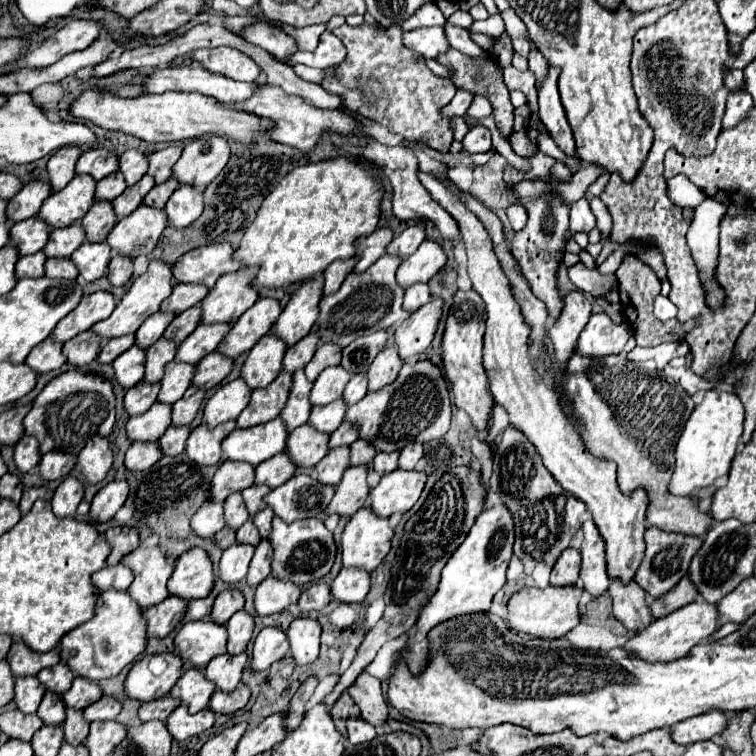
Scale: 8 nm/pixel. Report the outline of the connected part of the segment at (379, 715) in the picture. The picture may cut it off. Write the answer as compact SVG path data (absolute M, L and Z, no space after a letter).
M363 672L355 680L355 684L349 686L349 694L355 700L355 704L361 710L361 718L373 726L381 726L389 714L387 714L387 704L381 696L381 682L373 678L371 674Z

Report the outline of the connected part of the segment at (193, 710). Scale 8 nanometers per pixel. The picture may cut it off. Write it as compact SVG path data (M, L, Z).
M189 668L177 680L177 684L169 692L169 696L179 698L183 704L187 704L189 714L197 714L199 710L203 710L209 704L209 698L213 692L215 692L215 686L209 680L205 680L203 670Z

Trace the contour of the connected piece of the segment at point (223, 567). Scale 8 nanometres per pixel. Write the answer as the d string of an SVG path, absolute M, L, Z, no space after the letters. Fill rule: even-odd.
M235 544L223 552L219 562L219 576L225 584L237 584L247 576L247 566L253 558L253 546Z

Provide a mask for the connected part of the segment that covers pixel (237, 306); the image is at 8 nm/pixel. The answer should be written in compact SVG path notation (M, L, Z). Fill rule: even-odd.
M255 268L223 274L201 300L203 314L199 324L233 324L245 310L249 310L257 300L257 290L249 286L255 274Z

